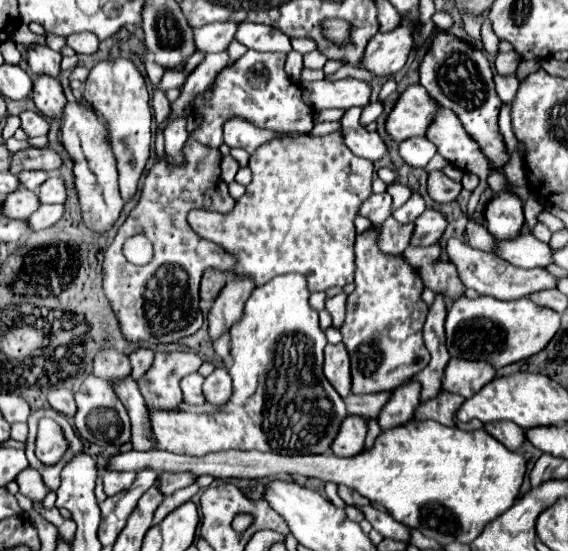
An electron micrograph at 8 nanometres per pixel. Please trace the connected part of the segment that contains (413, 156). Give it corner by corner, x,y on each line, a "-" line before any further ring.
426,136
408,138
400,144
400,156
408,166
420,168
430,162
430,158
436,154
436,146
426,140

